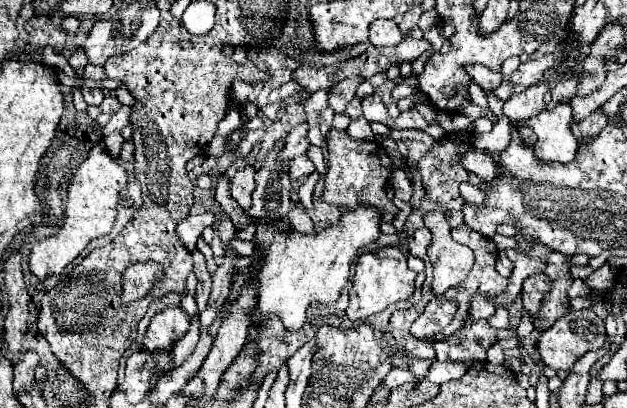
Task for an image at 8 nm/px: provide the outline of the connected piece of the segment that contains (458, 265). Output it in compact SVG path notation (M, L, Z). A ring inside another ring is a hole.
M426 212L422 220L432 232L432 244L428 252L434 268L432 292L442 296L450 286L458 286L462 280L466 280L470 268L474 266L474 252L452 240L450 226L442 212Z

